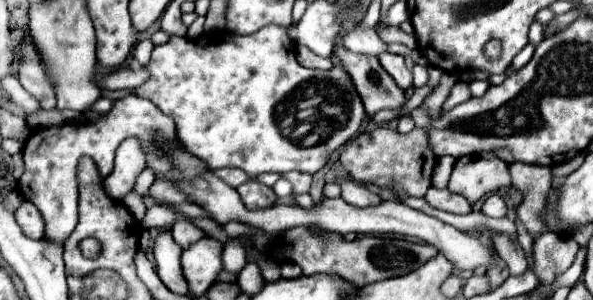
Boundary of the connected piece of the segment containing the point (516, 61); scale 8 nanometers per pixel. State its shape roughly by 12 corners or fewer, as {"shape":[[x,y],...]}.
{"shape":[[530,43],[514,57],[506,75],[524,67],[532,58],[535,47]]}

